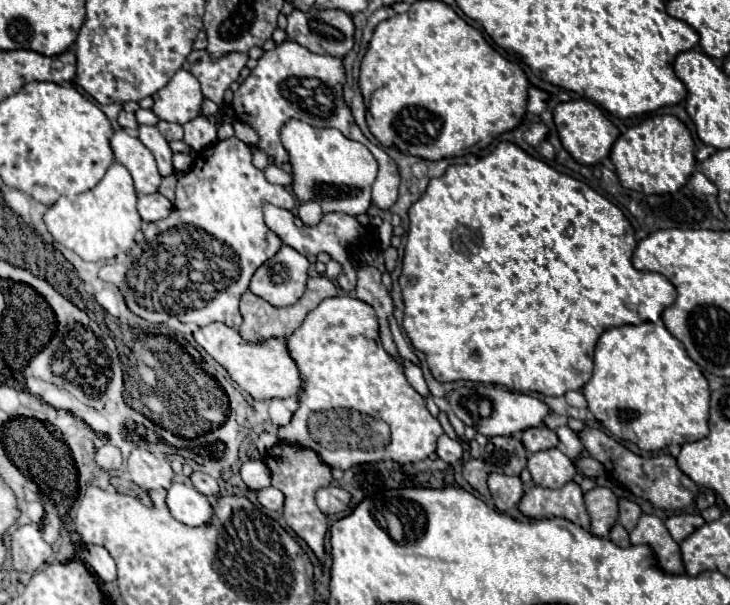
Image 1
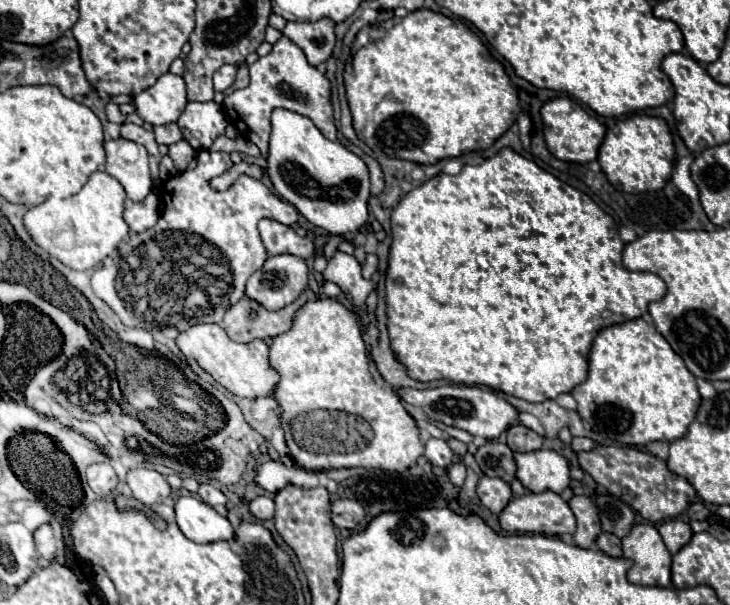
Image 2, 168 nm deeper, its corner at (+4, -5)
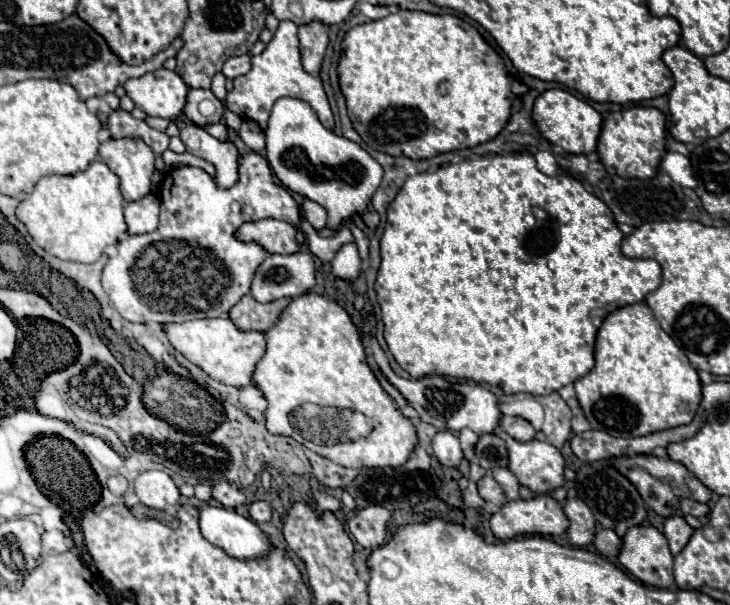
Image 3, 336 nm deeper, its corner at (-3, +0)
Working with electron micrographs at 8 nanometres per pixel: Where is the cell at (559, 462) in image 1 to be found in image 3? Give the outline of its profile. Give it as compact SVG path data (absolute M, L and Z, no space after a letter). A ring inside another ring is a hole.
M499 426L493 431L508 445L508 469L520 485L538 495L546 495L564 485L564 457L556 447L538 439L526 443L516 441Z

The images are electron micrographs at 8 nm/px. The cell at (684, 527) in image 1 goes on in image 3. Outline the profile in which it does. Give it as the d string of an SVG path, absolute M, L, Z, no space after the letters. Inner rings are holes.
M668 517L664 523L664 535L668 539L672 555L678 555L688 543L692 535L692 527L684 521L684 517Z

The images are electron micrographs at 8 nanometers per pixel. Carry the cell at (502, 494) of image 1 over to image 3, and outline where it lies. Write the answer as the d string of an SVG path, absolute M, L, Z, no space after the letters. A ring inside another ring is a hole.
M486 475L478 481L478 493L484 501L494 503L496 507L502 507L506 503L506 495L504 495L502 487L496 483L496 479L492 475Z

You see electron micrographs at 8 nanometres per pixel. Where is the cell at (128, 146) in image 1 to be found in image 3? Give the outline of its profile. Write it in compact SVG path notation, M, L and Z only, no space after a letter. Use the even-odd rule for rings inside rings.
M108 139L98 149L100 159L118 175L124 201L138 201L150 193L154 151L140 139Z

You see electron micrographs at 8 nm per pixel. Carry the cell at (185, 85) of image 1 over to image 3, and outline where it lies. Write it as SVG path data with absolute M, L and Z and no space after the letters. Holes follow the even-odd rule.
M164 67L138 79L128 79L124 89L134 105L146 115L162 117L168 121L182 113L188 93L186 83L176 75L176 71L168 71Z

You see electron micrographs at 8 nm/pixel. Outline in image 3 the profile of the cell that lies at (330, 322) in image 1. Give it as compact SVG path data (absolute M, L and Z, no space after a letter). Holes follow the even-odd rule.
M316 293L296 297L288 303L288 307L284 307L278 321L264 333L264 337L266 353L258 361L252 373L252 381L268 403L264 411L268 433L288 435L318 455L350 469L398 467L408 461L416 447L416 429L406 417L398 413L394 401L388 397L364 361L366 353L360 343L360 333L350 315L338 303ZM306 401L322 407L360 411L370 417L372 433L368 437L360 437L358 441L338 443L334 447L314 445L312 441L306 441L302 435L298 435L288 421L288 415Z

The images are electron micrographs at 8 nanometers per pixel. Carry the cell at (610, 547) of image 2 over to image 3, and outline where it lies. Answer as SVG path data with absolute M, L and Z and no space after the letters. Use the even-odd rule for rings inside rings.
M598 529L596 531L596 539L594 539L594 547L600 555L608 557L610 561L614 561L620 553L620 547L622 547L622 539L612 531L612 529Z

